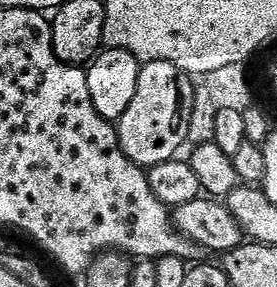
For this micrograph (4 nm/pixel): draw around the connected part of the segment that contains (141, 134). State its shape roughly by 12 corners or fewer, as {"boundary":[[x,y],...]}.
{"boundary":[[177,65],[140,66],[117,121],[137,166],[187,143],[196,84]]}

